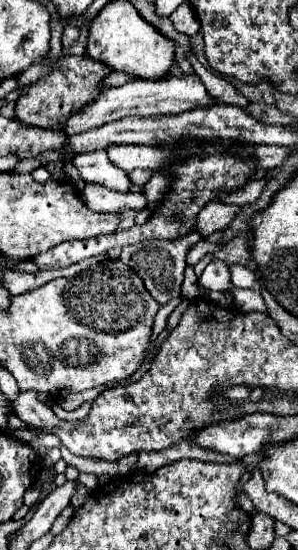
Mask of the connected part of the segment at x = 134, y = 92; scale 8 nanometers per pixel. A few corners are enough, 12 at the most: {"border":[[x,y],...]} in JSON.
{"border":[[195,73],[105,89],[65,121],[71,137],[129,115],[211,107]]}

